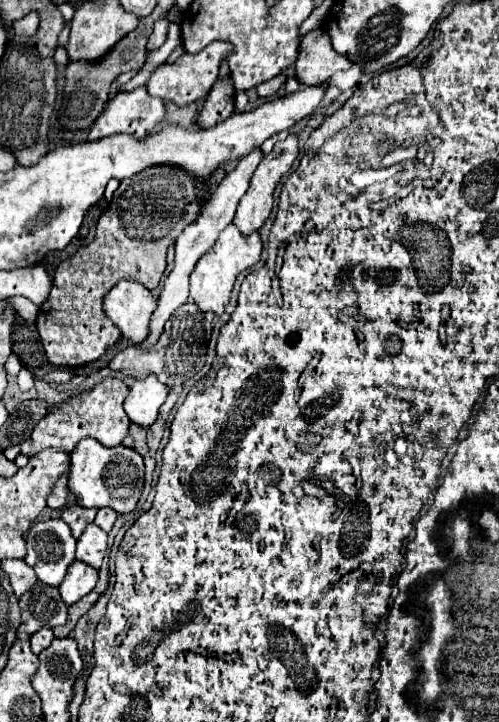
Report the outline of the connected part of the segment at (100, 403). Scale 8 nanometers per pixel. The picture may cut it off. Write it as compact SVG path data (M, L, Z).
M104 378L100 384L90 388L88 392L80 392L76 396L66 398L64 402L58 404L54 412L50 412L46 418L42 418L30 438L26 438L20 444L20 452L26 456L32 456L44 448L58 446L64 448L64 452L72 452L76 444L84 438L94 438L104 446L118 446L128 434L130 420L122 410L122 402L128 396L128 386L120 378Z

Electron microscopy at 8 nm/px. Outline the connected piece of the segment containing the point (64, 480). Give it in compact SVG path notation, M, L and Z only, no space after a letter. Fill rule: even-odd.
M64 472L64 476L52 488L52 492L50 492L48 500L46 500L46 506L52 508L52 510L54 508L64 508L66 500L68 500L68 494L70 494L70 490L68 490L68 472Z

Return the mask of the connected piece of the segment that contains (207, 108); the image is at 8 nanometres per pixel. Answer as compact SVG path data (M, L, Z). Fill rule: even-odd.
M230 76L224 80L218 80L206 98L206 104L198 116L198 124L200 126L216 126L216 122L232 116L234 94L236 94L236 90L234 90Z

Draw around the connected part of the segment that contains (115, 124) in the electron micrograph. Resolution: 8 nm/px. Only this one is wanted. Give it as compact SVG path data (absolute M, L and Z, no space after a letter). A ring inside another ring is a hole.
M136 88L134 92L116 94L94 120L88 140L100 140L116 132L132 132L134 136L146 136L164 118L164 102Z

